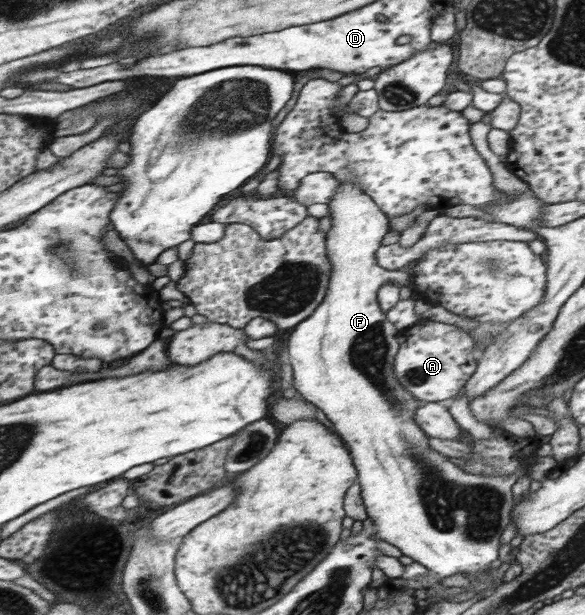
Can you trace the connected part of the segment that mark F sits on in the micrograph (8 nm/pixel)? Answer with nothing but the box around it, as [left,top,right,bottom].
[288,179,525,598]

